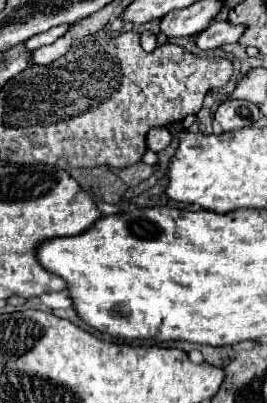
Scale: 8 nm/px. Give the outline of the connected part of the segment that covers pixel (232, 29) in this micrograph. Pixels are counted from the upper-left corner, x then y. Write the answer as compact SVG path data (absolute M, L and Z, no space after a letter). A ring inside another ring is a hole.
M227 20L223 22L213 22L209 28L205 28L199 36L197 36L197 46L203 50L209 48L219 48L223 44L231 44L237 42L243 34L245 34L245 24L231 24Z

